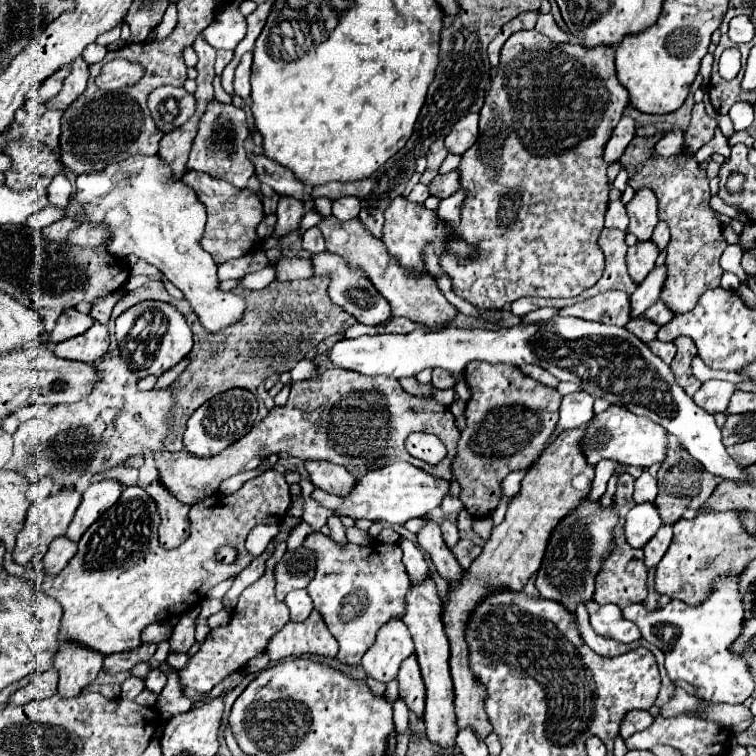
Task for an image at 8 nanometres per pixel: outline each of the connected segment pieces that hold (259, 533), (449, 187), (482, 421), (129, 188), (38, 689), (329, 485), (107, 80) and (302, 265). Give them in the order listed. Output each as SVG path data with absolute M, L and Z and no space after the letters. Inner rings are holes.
M277 523L277 525L257 525L257 527L253 527L251 529L251 533L249 533L249 537L247 537L247 549L249 549L249 553L251 555L261 555L265 549L267 549L267 545L271 543L271 539L275 537L275 535L279 535L279 531L281 531L281 523Z
M451 171L451 173L445 173L445 175L437 175L429 183L429 193L433 197L439 197L439 199L445 199L445 197L453 195L455 191L459 191L459 173L457 171Z
M469 363L465 367L465 381L471 389L471 399L465 411L467 425L461 431L453 477L461 485L459 499L465 509L473 517L483 517L499 503L501 479L511 471L529 467L543 451L543 445L559 419L561 395L557 389L503 363Z
M131 155L121 163L107 165L99 173L79 175L75 201L83 205L89 223L103 223L107 227L111 237L107 251L119 257L137 255L163 271L165 279L183 291L207 333L219 333L243 319L245 299L231 291L219 291L217 265L199 247L205 227L203 203L183 181L171 177L171 169L157 155ZM119 219L121 227L115 223Z
M47 669L37 679L33 679L27 687L17 689L7 703L9 705L25 705L35 699L49 699L55 693L57 693L57 671Z
M305 461L305 469L309 473L309 479L315 487L333 493L333 495L347 495L347 491L351 491L355 477L351 477L351 473L343 467L343 465L335 465L335 463L307 463Z
M113 59L107 65L103 65L101 75L95 79L99 89L115 91L135 85L144 75L144 69L139 63L133 63L129 59Z
M283 257L283 259L277 263L277 279L279 279L279 281L309 279L311 275L313 275L313 271L311 271L311 261Z

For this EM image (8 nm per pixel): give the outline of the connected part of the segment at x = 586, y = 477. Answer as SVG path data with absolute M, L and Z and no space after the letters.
M585 427L571 429L561 433L537 459L537 463L527 471L519 495L513 497L505 521L497 527L493 527L491 539L485 543L481 555L471 563L471 567L463 573L463 579L457 589L449 589L447 595L441 597L441 619L445 625L445 635L449 639L451 647L451 677L453 677L453 689L455 689L455 711L457 711L457 723L459 729L473 727L483 739L491 733L491 723L485 713L485 699L487 691L483 683L471 673L469 669L469 647L465 641L465 625L475 609L487 595L493 595L495 591L509 589L509 591L523 591L529 577L539 571L547 539L551 539L551 531L559 525L563 517L567 517L579 501L591 491L591 483L595 477L595 467L587 465L581 449L579 439L585 435Z

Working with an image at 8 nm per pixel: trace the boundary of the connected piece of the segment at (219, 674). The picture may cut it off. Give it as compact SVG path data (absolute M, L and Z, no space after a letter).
M285 541L277 543L271 557L267 559L265 567L267 571L253 583L249 585L241 595L239 595L239 603L233 611L231 621L225 627L217 627L211 629L211 633L207 635L207 639L203 641L203 645L199 647L199 651L189 657L187 667L179 669L179 683L183 687L183 695L191 699L191 703L201 705L203 697L219 683L223 681L227 675L245 669L247 661L259 653L265 651L269 639L283 629L289 623L289 611L287 605L277 601L275 597L275 577L273 577L273 569L277 565L277 561L283 557L287 545Z

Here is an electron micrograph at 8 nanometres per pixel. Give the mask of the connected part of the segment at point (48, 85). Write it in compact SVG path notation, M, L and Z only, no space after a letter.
M63 69L53 73L41 87L39 87L39 97L55 97L61 91L61 83L69 73L65 73Z

